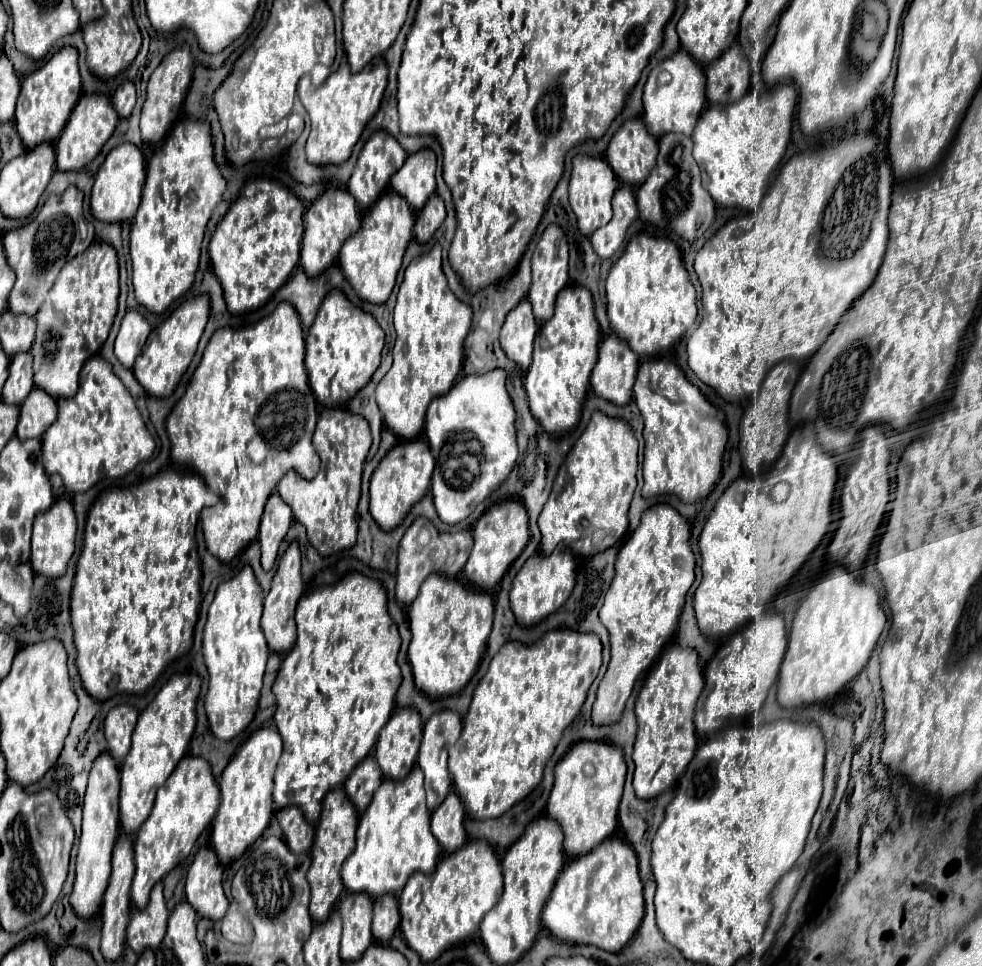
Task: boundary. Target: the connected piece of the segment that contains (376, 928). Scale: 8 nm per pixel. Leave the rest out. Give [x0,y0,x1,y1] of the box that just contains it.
[373,894,399,944]

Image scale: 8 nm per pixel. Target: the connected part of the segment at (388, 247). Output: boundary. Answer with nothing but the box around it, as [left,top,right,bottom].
[339,190,415,304]

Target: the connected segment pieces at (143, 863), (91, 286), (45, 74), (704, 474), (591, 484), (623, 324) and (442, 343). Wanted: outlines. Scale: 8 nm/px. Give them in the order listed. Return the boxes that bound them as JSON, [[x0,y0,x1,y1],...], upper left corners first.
[[131,756,221,910],[31,242,119,398],[15,48,81,148],[633,360,727,504],[539,412,637,558],[607,234,697,356],[377,246,471,440]]

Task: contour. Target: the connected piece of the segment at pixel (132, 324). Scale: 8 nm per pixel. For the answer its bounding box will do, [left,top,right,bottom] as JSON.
[115,310,151,368]

